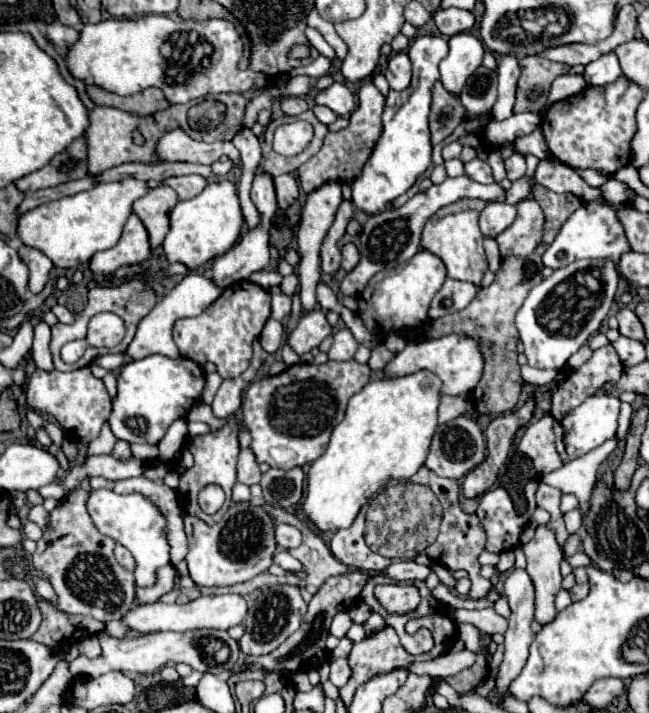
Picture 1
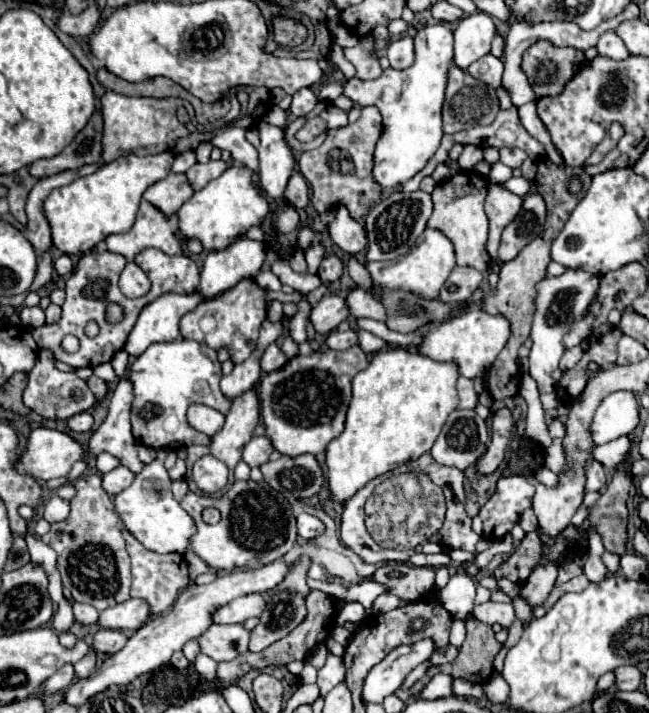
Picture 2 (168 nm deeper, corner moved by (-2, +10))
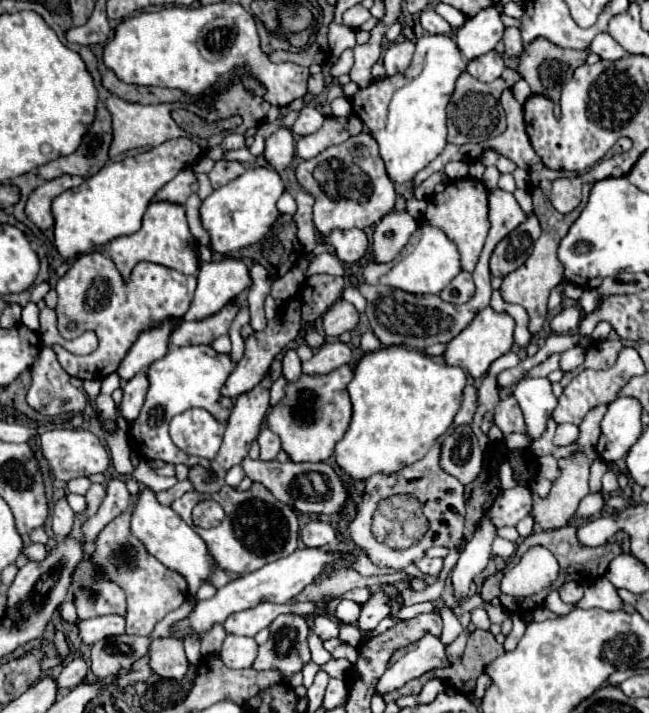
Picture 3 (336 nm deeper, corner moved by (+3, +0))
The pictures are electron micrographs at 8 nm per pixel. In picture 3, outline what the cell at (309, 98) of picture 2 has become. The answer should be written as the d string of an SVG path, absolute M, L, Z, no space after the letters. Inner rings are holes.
M306 105L306 107L300 109L298 119L296 119L294 127L292 127L292 133L296 133L296 135L310 135L310 133L318 131L322 121L324 121L324 115L314 105Z

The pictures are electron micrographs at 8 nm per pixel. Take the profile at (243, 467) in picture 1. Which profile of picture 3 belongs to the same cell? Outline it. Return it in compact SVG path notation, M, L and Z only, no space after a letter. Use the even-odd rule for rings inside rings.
M270 429L260 431L258 443L260 443L260 459L262 461L272 461L276 457L276 453L280 451L280 439Z

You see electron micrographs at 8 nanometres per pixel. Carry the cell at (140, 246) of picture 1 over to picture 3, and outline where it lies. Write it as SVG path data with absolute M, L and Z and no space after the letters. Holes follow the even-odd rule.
M154 201L148 205L142 227L134 235L118 237L108 245L108 257L116 263L122 279L130 279L130 271L138 261L152 261L158 265L166 265L170 269L176 269L186 275L198 273L198 255L196 255L196 243L188 231L186 215L182 205L166 203L166 201Z

